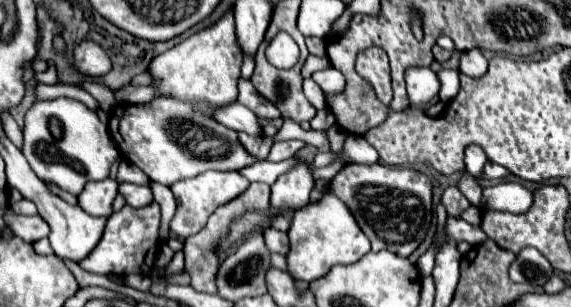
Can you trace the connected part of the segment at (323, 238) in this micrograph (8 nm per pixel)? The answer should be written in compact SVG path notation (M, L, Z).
M327 192L319 202L309 204L293 214L291 228L287 234L289 234L289 252L285 258L289 274L295 280L305 282L323 278L337 264L353 264L371 250L369 238L357 226L349 208L335 196L329 196Z

